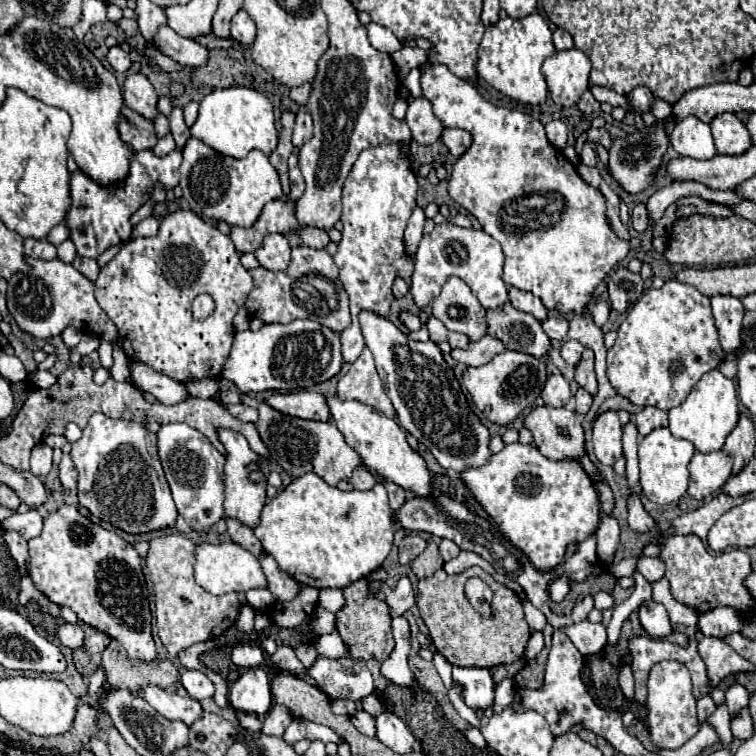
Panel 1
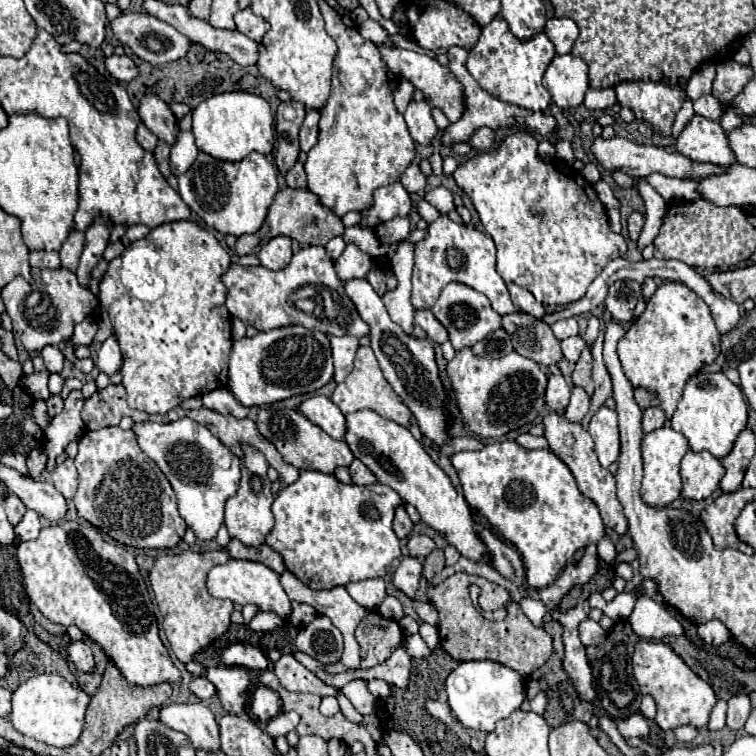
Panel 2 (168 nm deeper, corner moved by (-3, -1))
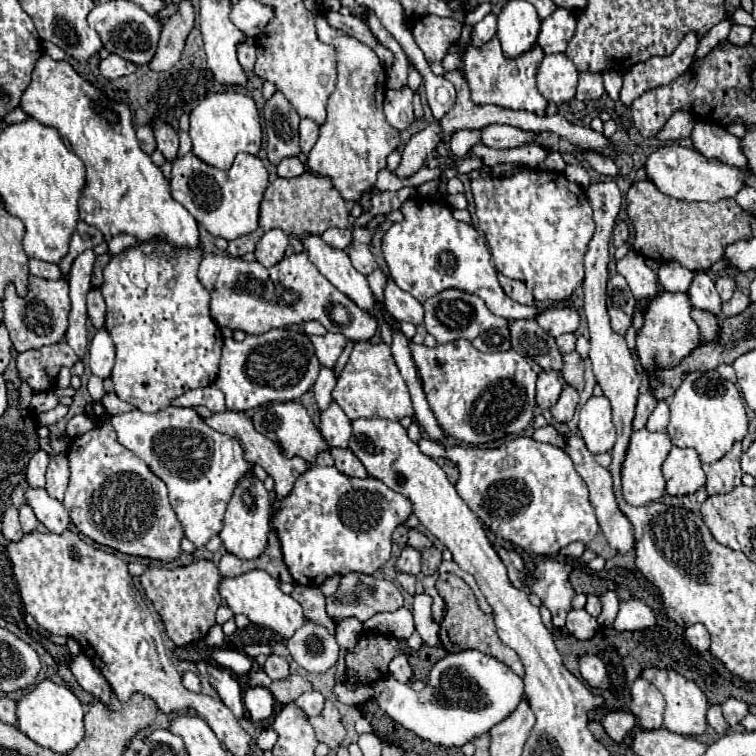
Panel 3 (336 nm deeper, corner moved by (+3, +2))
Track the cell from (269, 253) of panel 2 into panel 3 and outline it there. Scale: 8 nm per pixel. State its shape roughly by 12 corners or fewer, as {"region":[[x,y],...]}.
{"region":[[268,231],[256,245],[256,261],[276,265],[288,249],[288,235]]}

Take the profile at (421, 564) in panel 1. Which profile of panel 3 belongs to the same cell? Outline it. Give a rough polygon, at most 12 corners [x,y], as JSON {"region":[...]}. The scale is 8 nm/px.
{"region":[[436,547],[422,551],[422,573],[436,573],[442,553]]}

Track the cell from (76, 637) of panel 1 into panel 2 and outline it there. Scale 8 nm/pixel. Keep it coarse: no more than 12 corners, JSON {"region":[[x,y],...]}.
{"region":[[72,642],[68,656],[78,670],[94,672],[92,650]]}

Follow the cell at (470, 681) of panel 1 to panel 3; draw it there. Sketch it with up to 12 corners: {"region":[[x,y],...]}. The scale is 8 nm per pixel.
{"region":[[480,651],[446,655],[414,691],[374,681],[382,711],[462,747],[518,707],[524,683]]}

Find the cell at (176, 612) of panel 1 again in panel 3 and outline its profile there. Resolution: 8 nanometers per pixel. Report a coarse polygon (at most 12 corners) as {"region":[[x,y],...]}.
{"region":[[214,561],[142,575],[146,597],[182,647],[216,625]]}

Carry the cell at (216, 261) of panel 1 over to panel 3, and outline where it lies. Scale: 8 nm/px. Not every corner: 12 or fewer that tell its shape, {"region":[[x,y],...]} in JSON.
{"region":[[200,247],[112,255],[114,391],[144,413],[214,383]]}

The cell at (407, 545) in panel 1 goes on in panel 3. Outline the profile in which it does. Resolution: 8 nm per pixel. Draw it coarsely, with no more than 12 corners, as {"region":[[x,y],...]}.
{"region":[[410,529],[408,545],[422,551],[432,547],[426,535]]}

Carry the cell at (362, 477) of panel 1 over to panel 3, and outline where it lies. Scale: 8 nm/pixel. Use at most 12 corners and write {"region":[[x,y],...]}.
{"region":[[332,449],[334,467],[348,477],[368,477],[350,449]]}

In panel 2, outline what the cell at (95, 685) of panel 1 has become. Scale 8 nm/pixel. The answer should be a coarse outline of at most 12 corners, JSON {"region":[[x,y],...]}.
{"region":[[58,674],[12,694],[14,728],[38,742],[78,742],[90,696]]}

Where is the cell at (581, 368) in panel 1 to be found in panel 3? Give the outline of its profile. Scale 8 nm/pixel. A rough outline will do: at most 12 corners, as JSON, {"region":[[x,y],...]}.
{"region":[[578,351],[564,355],[562,375],[584,389],[584,359]]}

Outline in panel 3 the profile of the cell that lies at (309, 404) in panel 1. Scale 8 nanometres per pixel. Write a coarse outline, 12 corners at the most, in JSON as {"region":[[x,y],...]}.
{"region":[[336,401],[320,411],[320,433],[346,447],[352,427]]}

